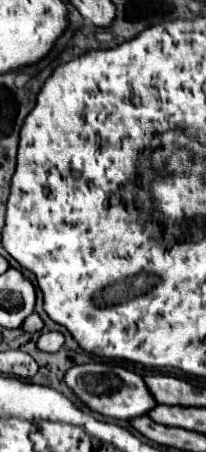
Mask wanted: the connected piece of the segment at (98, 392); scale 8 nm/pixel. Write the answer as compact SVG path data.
M111 363L73 365L71 369L67 369L63 381L91 411L97 411L99 415L111 419L129 421L133 417L145 415L149 409L155 407L155 399L151 397L151 393L147 393L143 379L137 373L119 365L111 365Z

